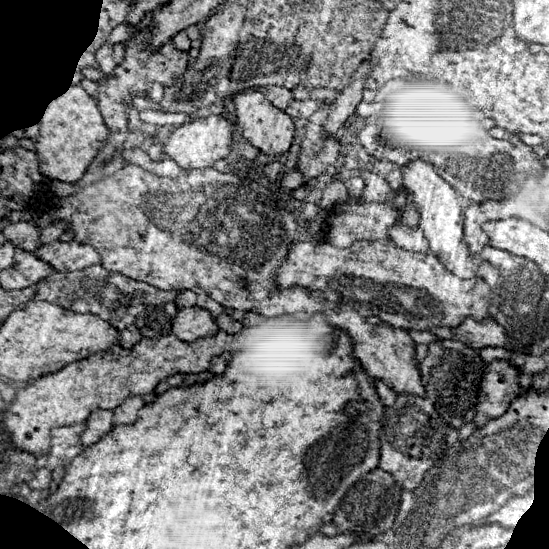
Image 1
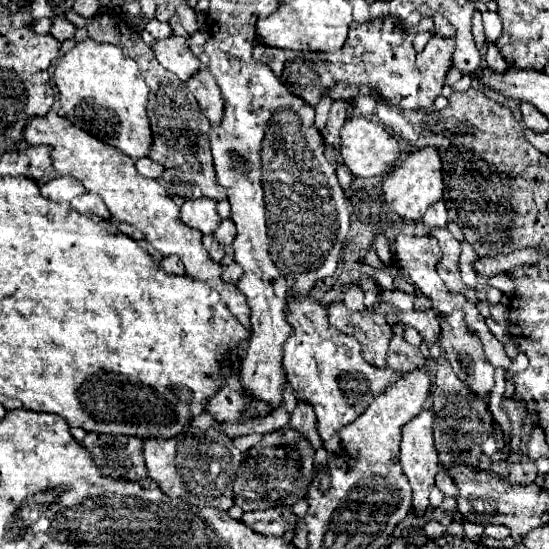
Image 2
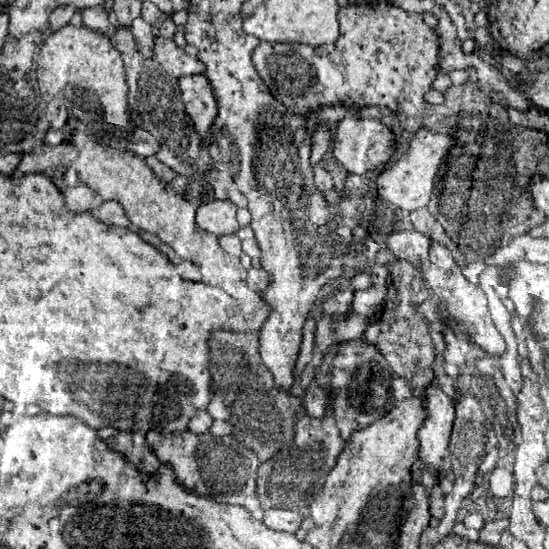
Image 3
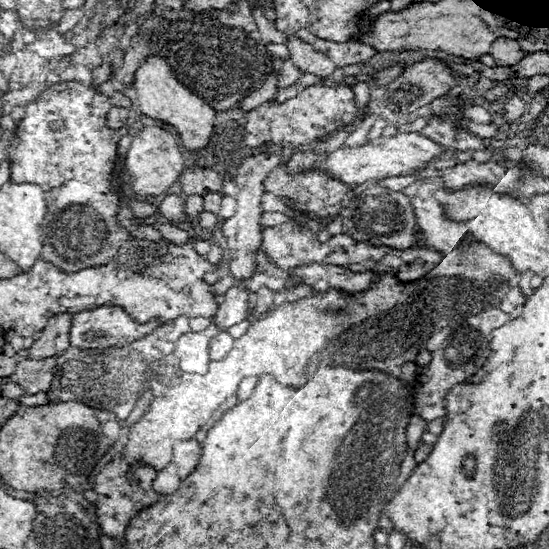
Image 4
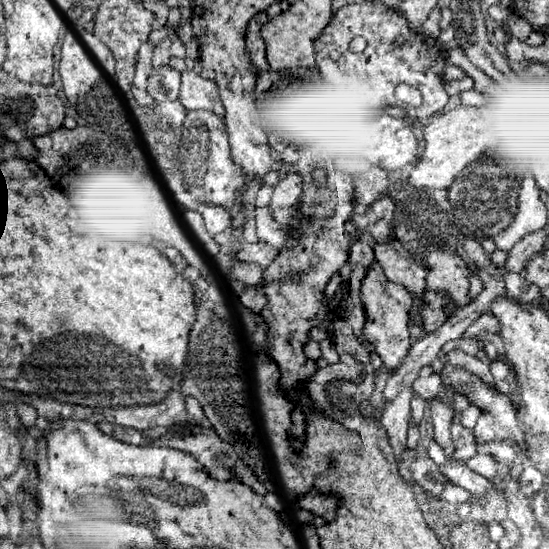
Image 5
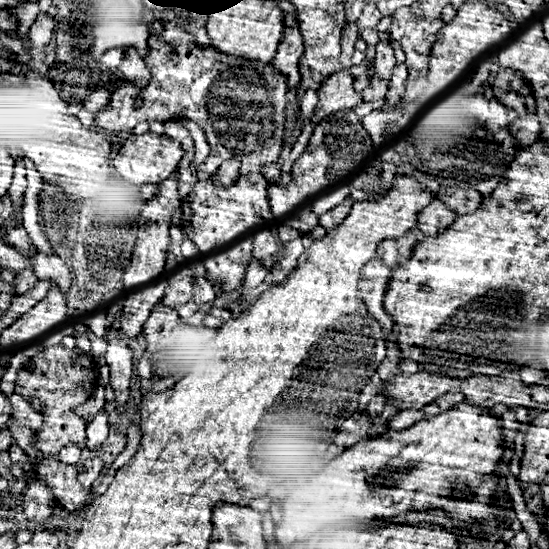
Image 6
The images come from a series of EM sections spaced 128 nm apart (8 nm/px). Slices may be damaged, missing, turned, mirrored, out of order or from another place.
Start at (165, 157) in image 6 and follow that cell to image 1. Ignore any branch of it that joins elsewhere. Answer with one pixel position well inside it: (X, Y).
(200, 143)

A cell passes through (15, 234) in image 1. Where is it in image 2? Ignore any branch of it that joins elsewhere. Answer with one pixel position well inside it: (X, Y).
(186, 14)

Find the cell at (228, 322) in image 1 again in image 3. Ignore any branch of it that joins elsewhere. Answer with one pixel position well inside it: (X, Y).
(230, 243)

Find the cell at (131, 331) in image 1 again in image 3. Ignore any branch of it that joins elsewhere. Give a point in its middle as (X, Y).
(165, 174)

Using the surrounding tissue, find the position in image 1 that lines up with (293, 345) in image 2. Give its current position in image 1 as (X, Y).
(346, 290)

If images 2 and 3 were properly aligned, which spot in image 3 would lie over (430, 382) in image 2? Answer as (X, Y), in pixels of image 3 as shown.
(445, 387)

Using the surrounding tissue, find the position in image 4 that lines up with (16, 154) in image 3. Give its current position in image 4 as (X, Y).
(112, 546)

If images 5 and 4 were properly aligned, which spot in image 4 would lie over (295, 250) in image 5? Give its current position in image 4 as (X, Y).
(223, 250)

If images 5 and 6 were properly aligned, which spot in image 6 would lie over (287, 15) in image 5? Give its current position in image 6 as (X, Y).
(252, 4)

